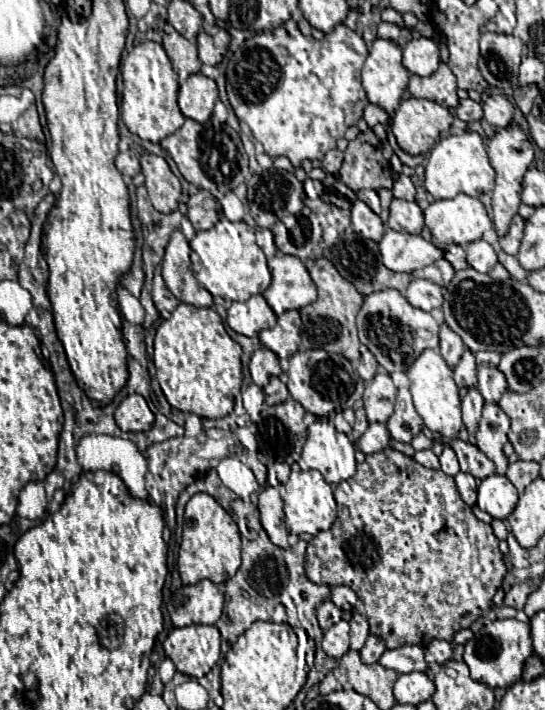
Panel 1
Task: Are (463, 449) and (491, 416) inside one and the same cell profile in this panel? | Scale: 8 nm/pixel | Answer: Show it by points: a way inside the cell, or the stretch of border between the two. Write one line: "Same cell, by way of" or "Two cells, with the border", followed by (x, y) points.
Two cells, with the border (476, 444), (478, 449), (494, 463), (496, 474)

